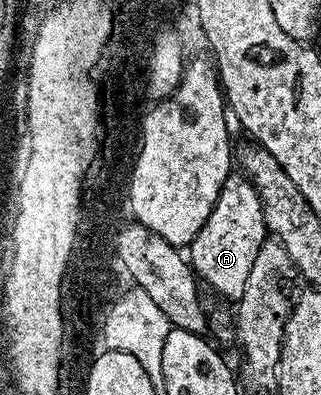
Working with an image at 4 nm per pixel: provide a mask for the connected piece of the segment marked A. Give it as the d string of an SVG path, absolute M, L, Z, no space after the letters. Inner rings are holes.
M243 173L229 174L206 225L202 225L198 237L190 244L192 270L218 294L239 301L246 289L246 280L250 278L254 257L258 257L258 249L262 249L265 238L263 203L254 184Z

